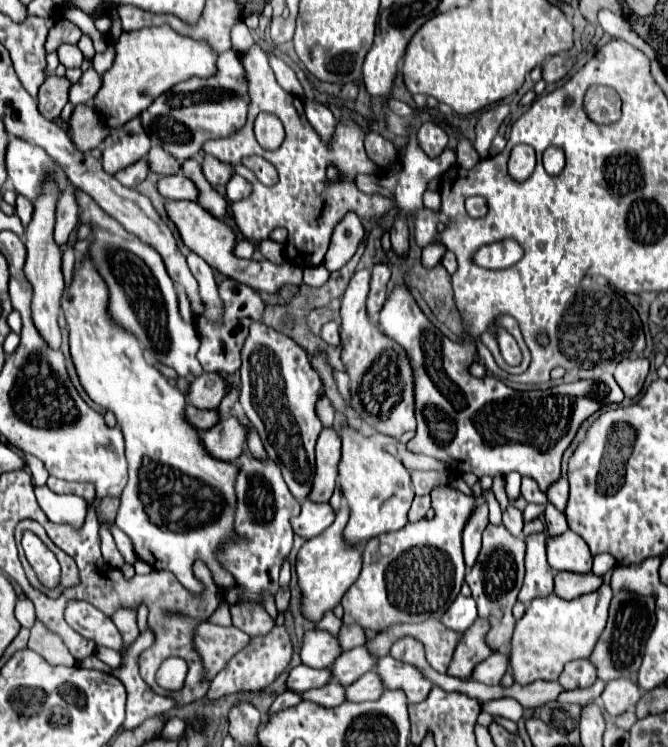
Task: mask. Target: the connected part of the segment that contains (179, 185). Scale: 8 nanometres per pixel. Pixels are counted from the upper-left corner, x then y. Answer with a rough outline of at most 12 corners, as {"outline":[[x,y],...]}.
{"outline":[[182,174],[160,176],[158,194],[196,200],[196,186]]}

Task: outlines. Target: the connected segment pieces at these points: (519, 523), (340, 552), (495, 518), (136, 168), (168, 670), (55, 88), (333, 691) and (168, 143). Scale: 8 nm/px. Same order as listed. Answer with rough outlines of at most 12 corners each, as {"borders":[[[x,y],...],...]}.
{"borders":[[[514,506],[504,510],[504,526],[520,536],[524,528],[522,512]],[[348,506],[298,550],[302,616],[338,634],[332,610],[360,574],[344,550]],[[486,492],[490,522],[502,524],[502,510],[492,492]],[[148,162],[116,172],[114,178],[124,186],[136,186],[148,174]],[[168,658],[156,673],[164,690],[184,686],[188,666]],[[60,76],[44,80],[38,110],[44,118],[60,116],[70,82]],[[330,680],[300,696],[324,708],[344,702],[344,686]],[[238,52],[216,74],[160,94],[142,114],[178,162],[244,126]]]}

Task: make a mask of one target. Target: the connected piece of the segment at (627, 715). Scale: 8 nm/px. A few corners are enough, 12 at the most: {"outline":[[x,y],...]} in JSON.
{"outline":[[634,710],[614,718],[622,730],[630,730],[636,722]]}

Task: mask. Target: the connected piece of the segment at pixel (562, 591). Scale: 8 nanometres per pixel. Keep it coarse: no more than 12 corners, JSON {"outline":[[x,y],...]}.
{"outline":[[558,572],[554,594],[572,600],[602,584],[588,572]]}

